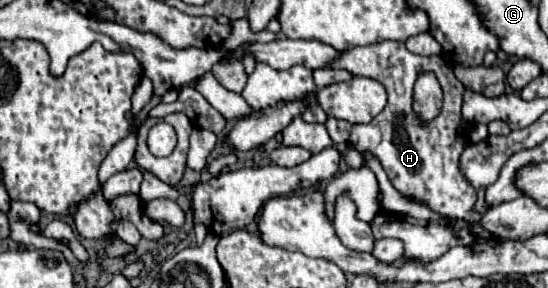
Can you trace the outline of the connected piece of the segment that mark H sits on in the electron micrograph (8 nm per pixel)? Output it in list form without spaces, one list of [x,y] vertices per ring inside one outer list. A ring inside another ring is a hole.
[[[382,41],[378,45],[366,45],[366,47],[354,47],[348,51],[342,51],[334,61],[326,65],[328,69],[346,69],[352,75],[362,75],[380,81],[386,91],[388,91],[388,105],[384,111],[372,119],[366,125],[354,125],[352,135],[350,135],[350,145],[358,149],[362,155],[372,153],[384,167],[390,183],[406,197],[412,201],[418,201],[432,209],[434,213],[446,217],[446,219],[460,219],[466,223],[476,223],[482,219],[482,213],[474,211],[476,205],[476,189],[470,185],[470,181],[464,177],[460,169],[460,155],[468,147],[470,141],[470,127],[462,117],[462,95],[464,95],[464,85],[454,77],[452,67],[442,59],[442,57],[422,57],[414,55],[406,49],[404,43],[398,41]],[[420,73],[434,73],[436,79],[440,81],[440,87],[444,91],[444,103],[440,113],[432,121],[420,121],[418,115],[414,115],[412,103],[414,103],[414,83]]]

